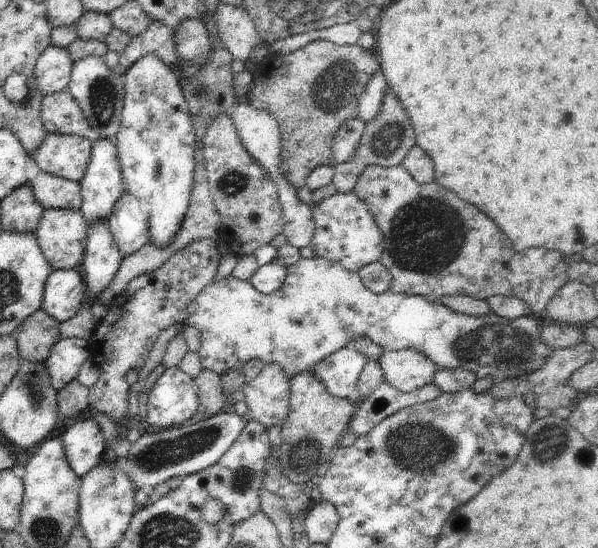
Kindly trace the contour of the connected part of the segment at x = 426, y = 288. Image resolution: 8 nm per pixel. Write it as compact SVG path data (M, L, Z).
M402 164L392 166L391 168L385 168L380 166L367 167L359 177L355 188L352 190L364 205L369 209L369 212L374 216L374 219L378 222L380 231L383 235L384 251L380 260L380 263L391 273L392 287L390 291L395 294L406 294L409 296L422 296L425 297L429 303L440 302L442 298L446 296L470 296L477 300L489 300L494 296L516 296L522 301L525 301L534 315L542 316L542 312L546 307L546 304L557 294L557 291L564 287L568 281L567 268L569 265L565 263L563 254L558 250L549 250L545 247L528 248L523 252L514 251L513 243L511 239L508 239L502 230L489 218L485 213L481 213L475 205L471 205L467 201L464 201L451 189L445 189L438 182L432 182L421 186L416 183L416 180L407 172L407 169Z

